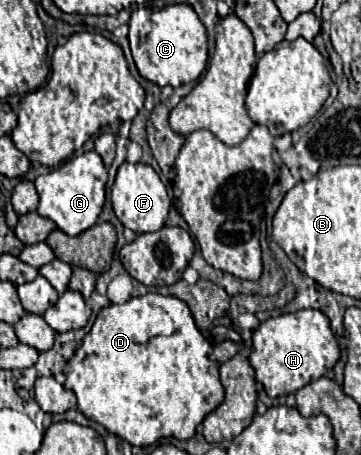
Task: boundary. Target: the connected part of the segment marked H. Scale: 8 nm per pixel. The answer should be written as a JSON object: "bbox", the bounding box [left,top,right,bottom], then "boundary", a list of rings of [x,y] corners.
{"bbox":[248,309,340,397],"boundary":[[[302,309],[284,313],[260,323],[252,335],[252,349],[248,355],[250,365],[270,397],[296,393],[300,387],[324,377],[340,359],[340,347],[330,331],[330,319],[318,309]]]}

